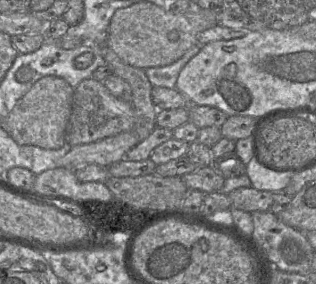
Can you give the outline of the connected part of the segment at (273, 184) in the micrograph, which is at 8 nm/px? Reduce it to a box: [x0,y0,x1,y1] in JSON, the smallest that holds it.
[246,156,294,193]

